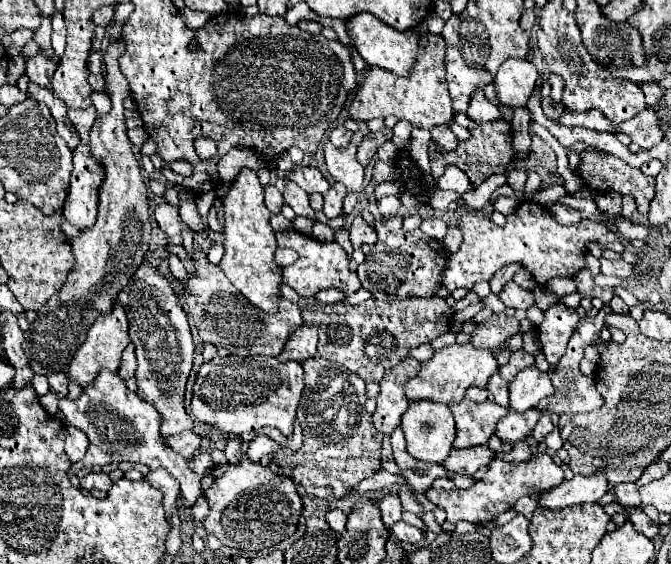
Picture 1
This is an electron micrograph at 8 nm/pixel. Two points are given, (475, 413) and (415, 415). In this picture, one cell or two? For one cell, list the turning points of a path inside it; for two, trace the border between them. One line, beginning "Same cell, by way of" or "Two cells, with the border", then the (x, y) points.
Two cells, with the border (449, 405), (455, 420), (455, 440), (453, 443), (453, 448)

